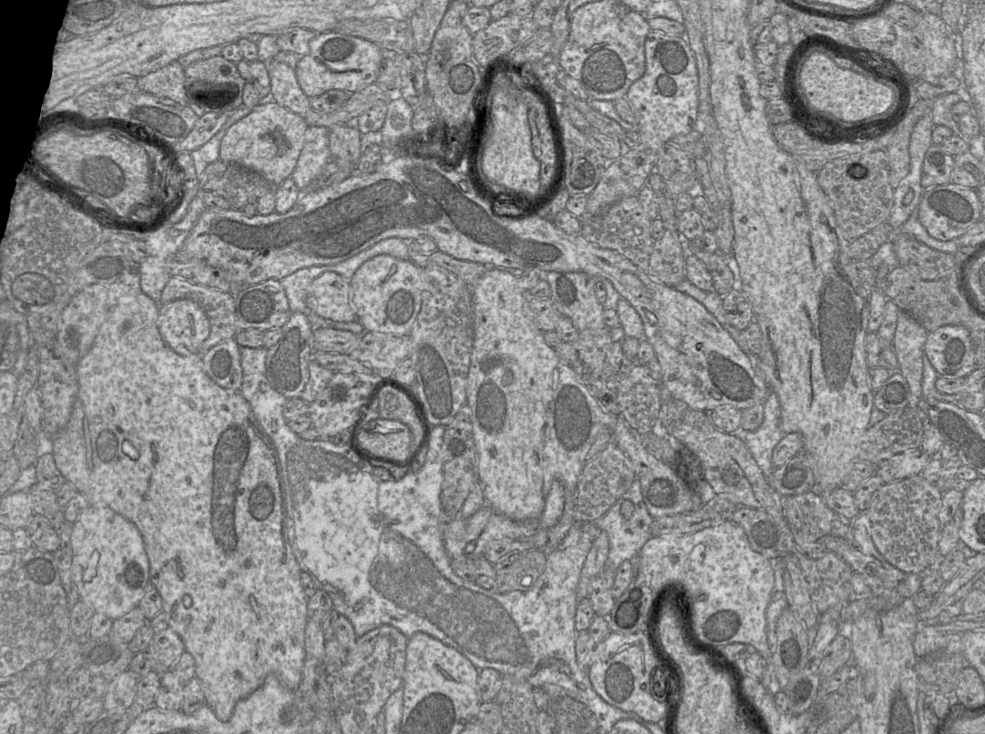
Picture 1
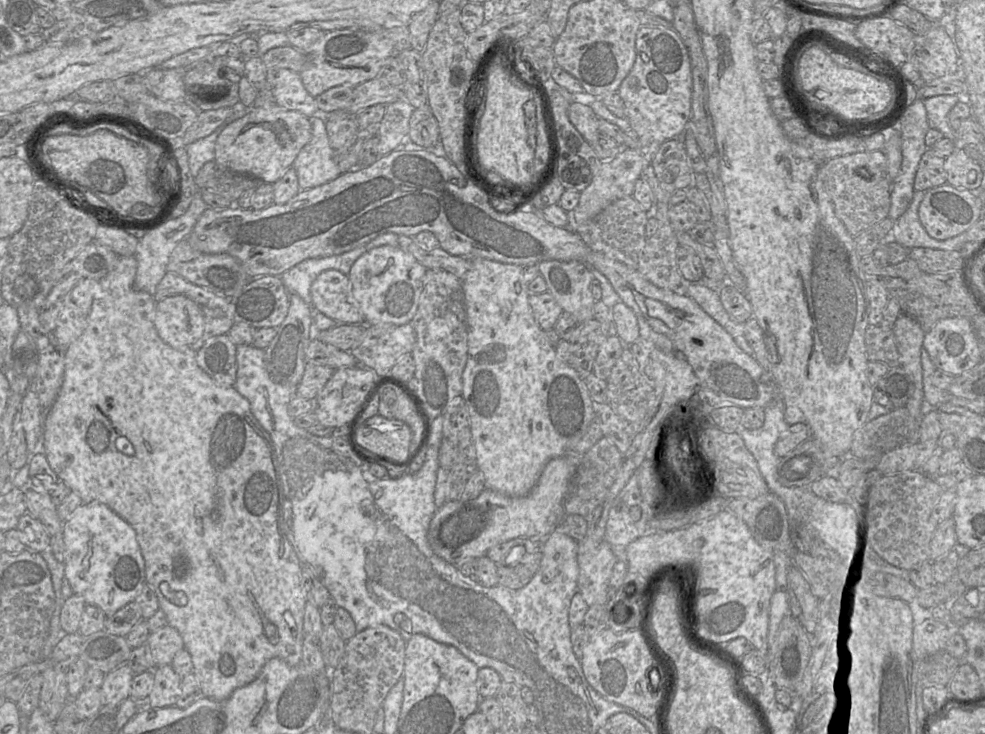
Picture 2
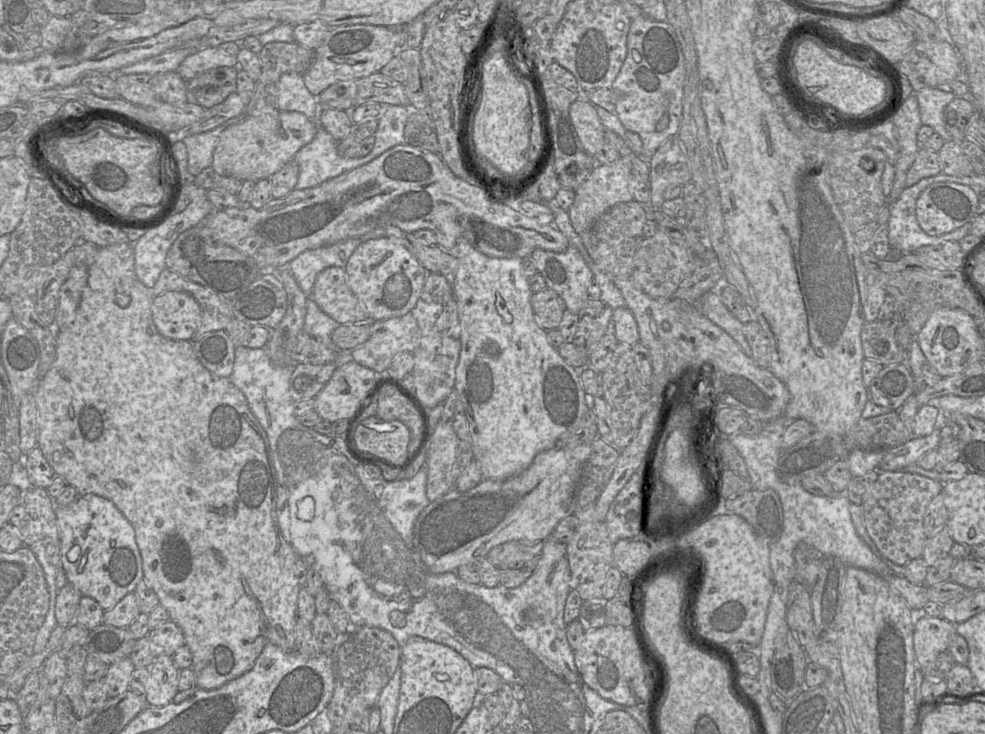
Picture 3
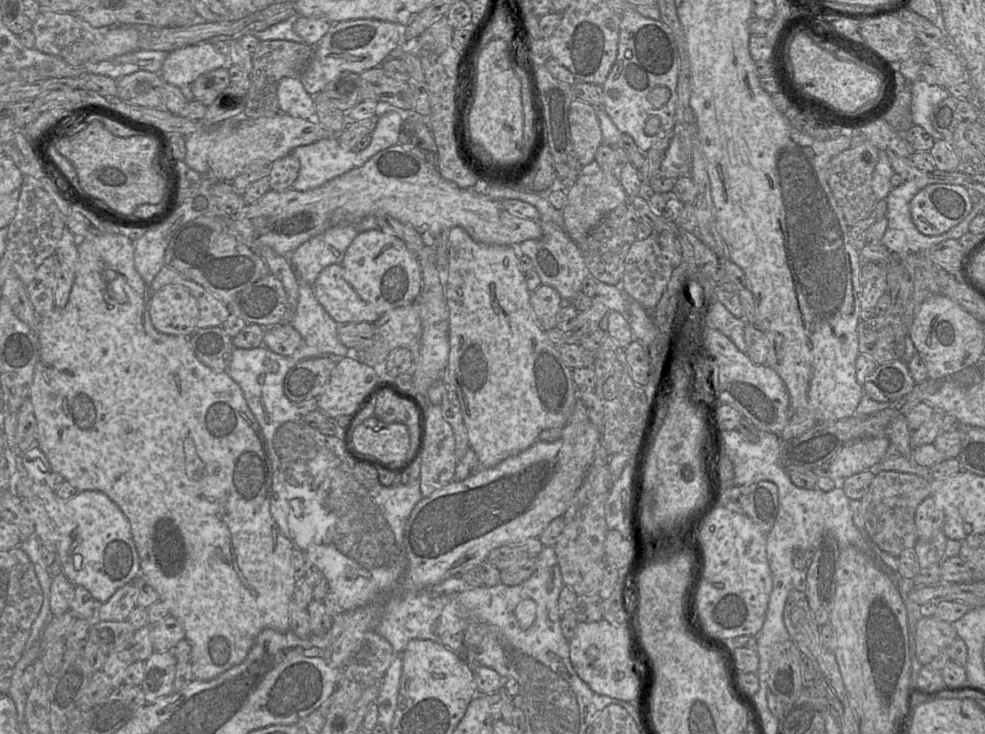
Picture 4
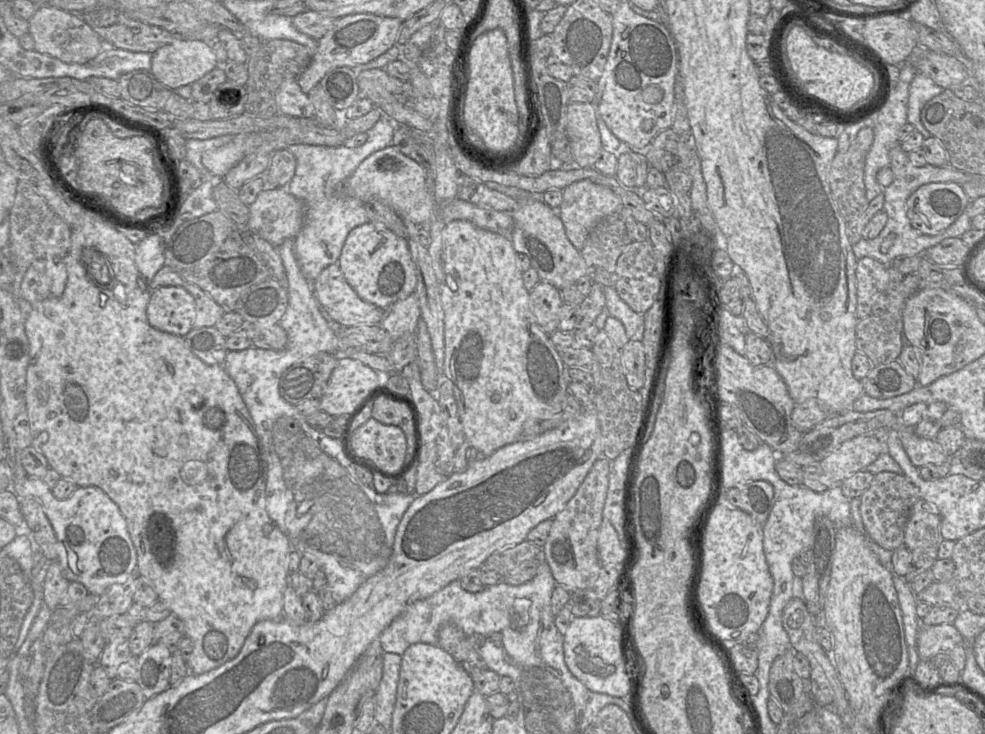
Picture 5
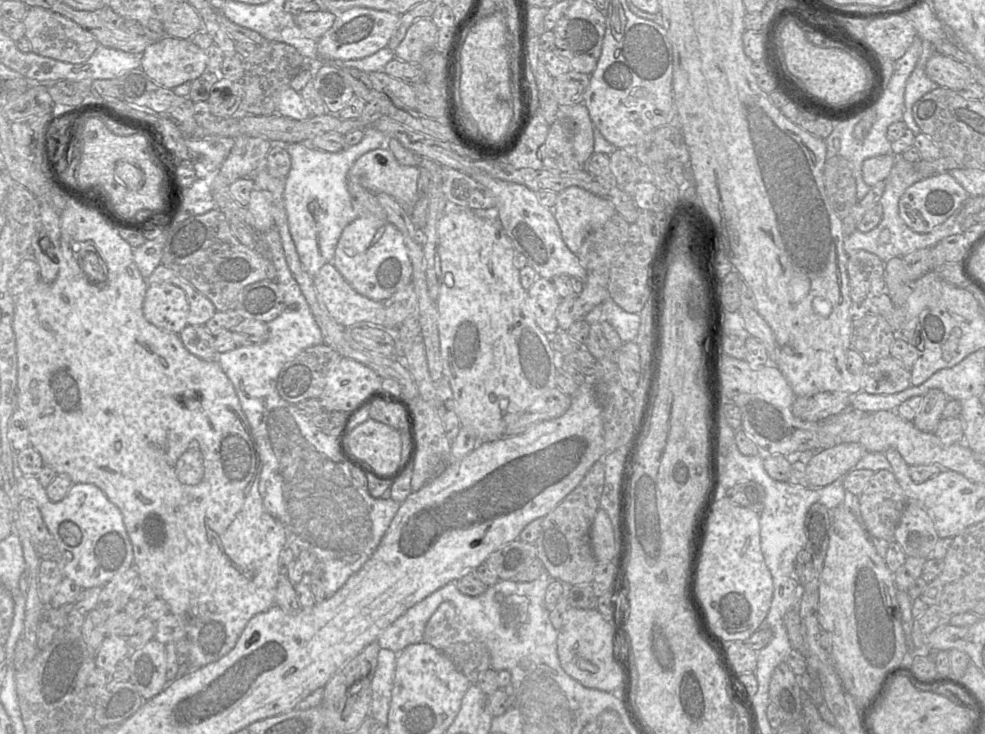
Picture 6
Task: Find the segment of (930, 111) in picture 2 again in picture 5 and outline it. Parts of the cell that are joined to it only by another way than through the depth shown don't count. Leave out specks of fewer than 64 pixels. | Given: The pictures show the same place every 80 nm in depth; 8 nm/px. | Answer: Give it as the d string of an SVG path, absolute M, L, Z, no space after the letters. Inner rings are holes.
M916 72L910 83L907 122L912 124L925 138L931 135L921 122L921 109L930 99L940 94L943 90L942 87L934 83L932 79L921 72Z

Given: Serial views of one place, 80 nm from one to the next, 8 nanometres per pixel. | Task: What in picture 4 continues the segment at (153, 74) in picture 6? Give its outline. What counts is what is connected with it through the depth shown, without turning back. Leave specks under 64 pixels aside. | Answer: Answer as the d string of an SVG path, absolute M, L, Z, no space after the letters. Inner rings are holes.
M200 42L169 52L159 74L166 83L182 87L217 68L229 69L231 64L213 43Z

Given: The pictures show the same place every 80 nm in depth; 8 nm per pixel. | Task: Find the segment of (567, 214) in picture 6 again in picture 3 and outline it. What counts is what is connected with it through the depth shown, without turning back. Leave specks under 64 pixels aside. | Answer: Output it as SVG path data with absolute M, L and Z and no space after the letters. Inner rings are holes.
M632 153L610 164L597 164L588 178L575 190L575 199L568 214L573 228L580 236L588 232L608 209L633 199L628 188L631 164Z

